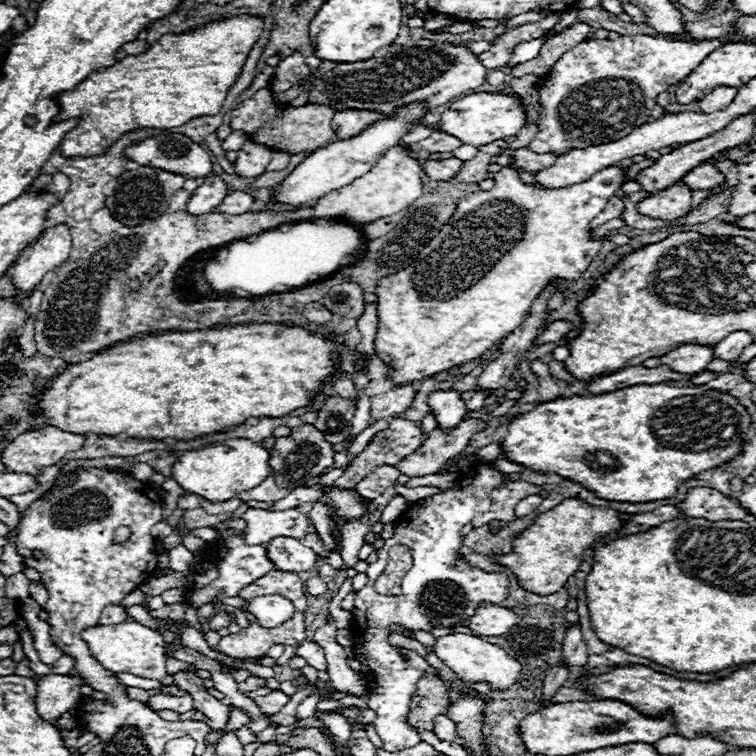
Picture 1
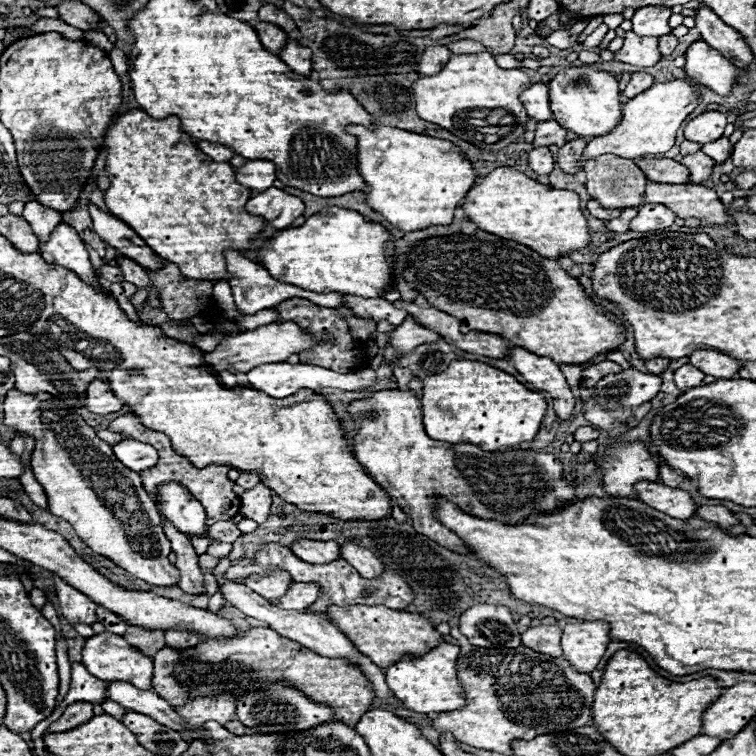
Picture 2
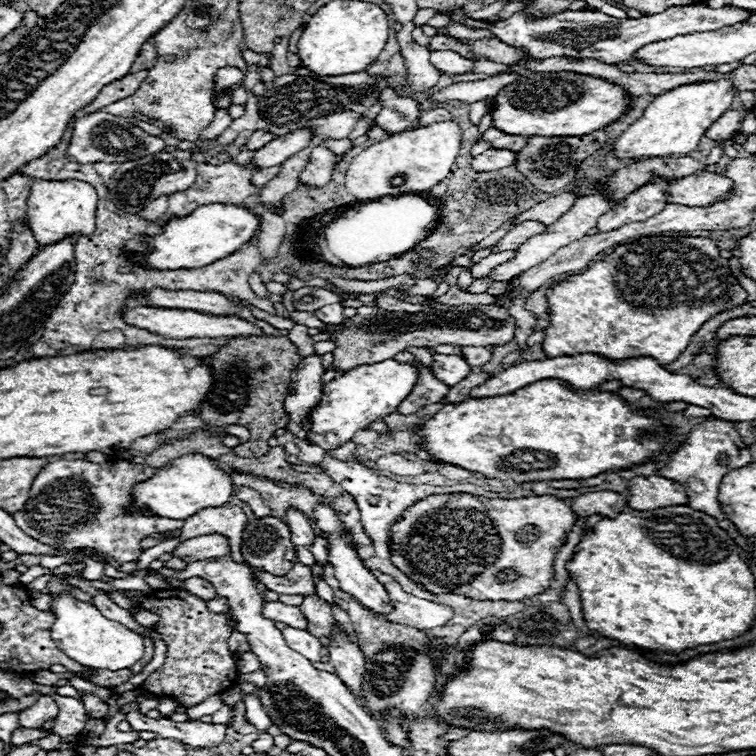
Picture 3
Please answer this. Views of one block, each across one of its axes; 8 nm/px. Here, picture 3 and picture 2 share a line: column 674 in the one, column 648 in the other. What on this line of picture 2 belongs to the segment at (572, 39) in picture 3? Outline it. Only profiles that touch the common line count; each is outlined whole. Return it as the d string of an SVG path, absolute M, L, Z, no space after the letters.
M644 6L640 10L634 12L632 18L632 32L636 32L638 36L664 36L670 34L670 26L668 26L668 18L672 16L670 8L662 8L662 6Z

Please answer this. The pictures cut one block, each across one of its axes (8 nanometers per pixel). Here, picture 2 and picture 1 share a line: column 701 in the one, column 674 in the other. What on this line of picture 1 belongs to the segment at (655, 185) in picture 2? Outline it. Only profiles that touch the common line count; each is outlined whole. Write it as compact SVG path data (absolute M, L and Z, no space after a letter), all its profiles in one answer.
M670 186L638 202L638 212L650 218L674 220L692 210L692 190L688 186Z

